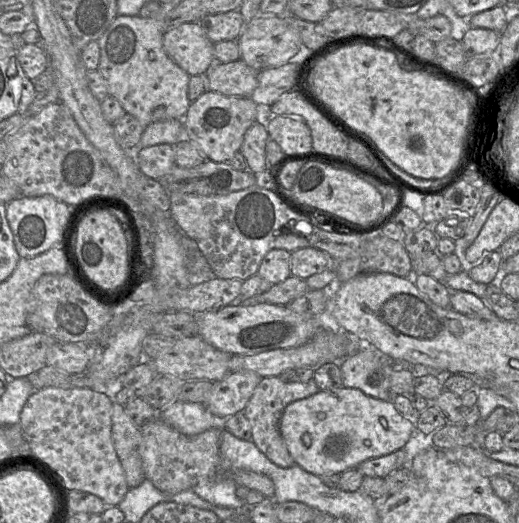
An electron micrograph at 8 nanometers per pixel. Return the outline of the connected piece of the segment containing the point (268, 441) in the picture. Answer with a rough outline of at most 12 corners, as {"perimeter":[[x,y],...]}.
{"perimeter":[[262,378],[243,409],[252,442],[274,464],[295,464],[280,433],[290,403],[315,382]]}

